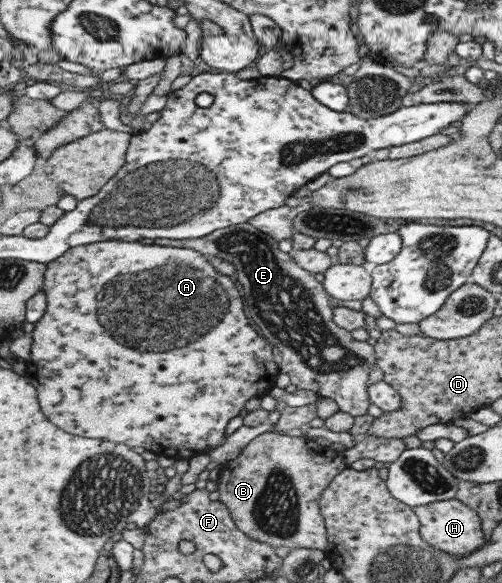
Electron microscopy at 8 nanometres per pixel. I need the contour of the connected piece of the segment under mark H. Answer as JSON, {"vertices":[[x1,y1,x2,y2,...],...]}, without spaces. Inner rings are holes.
{"vertices":[[447,497,445,501,418,505,412,510,417,514,420,521,421,537,433,548,437,548,445,554,462,558,486,542,478,513,456,497]]}

